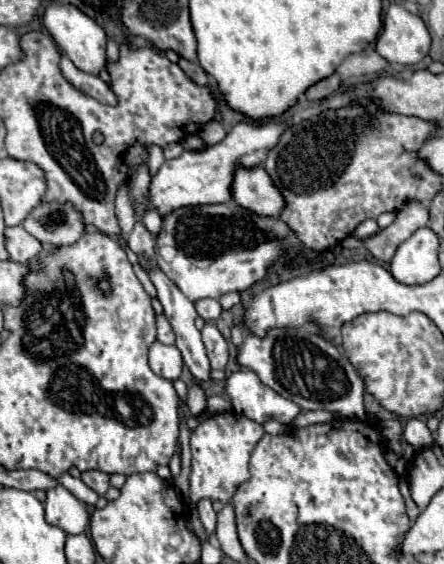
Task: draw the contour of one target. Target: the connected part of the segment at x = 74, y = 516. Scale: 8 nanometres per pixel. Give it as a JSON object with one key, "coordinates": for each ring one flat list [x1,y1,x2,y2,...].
{"coordinates":[[55,485,47,491,45,521,69,535,77,535,85,531,89,523,89,513,85,503,81,503,71,491,67,491,63,485]]}

